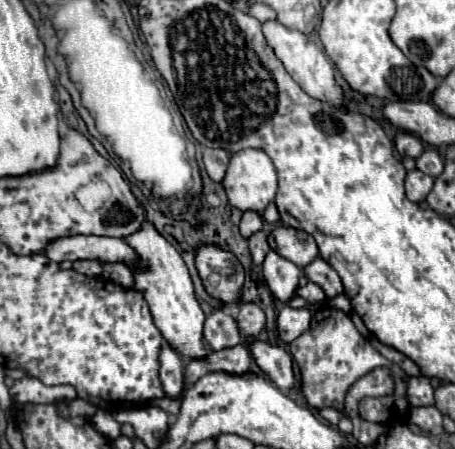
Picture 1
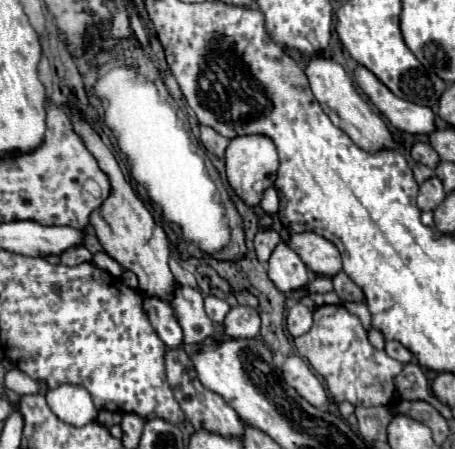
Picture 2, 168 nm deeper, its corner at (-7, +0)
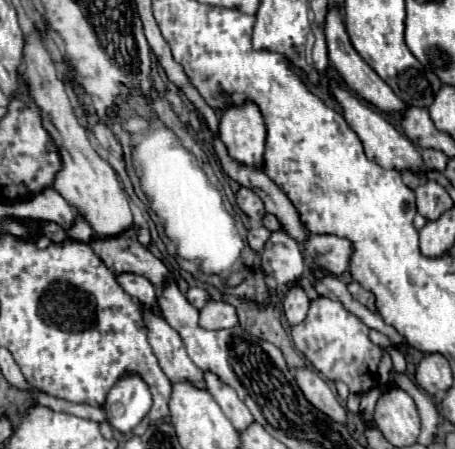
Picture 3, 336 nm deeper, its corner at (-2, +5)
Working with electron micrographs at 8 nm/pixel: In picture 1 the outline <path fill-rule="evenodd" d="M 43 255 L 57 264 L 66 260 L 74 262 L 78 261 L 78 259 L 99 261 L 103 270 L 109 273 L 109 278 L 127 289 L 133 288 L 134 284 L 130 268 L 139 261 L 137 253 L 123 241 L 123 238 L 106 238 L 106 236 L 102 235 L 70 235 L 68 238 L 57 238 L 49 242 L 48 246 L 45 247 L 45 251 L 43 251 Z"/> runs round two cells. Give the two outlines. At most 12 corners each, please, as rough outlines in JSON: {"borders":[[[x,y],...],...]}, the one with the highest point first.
{"borders":[[[70,235],[49,242],[45,257],[125,263],[139,256],[123,238]],[[101,262],[112,281],[133,288],[133,274],[128,265]]]}

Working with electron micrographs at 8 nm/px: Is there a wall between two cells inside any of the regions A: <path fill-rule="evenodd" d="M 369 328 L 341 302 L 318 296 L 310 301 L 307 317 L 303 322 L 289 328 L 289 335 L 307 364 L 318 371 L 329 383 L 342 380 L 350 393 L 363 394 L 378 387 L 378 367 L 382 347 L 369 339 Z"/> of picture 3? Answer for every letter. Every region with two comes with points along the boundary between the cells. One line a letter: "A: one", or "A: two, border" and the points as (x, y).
A: one

